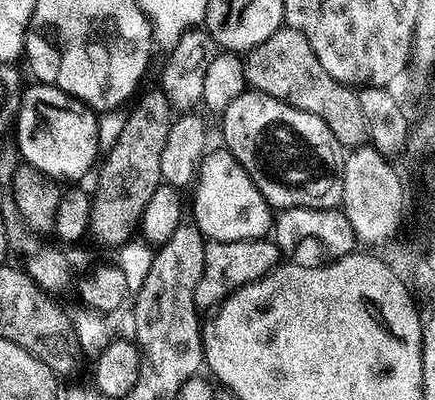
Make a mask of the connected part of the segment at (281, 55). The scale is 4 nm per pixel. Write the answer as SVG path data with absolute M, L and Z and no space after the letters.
M283 25L267 41L252 49L244 56L245 82L252 90L267 93L279 101L289 103L295 109L303 109L307 113L315 113L335 133L335 141L339 141L346 149L360 147L366 142L369 130L363 117L363 109L359 109L359 97L352 86L341 83L323 65L319 65L319 57L315 57L315 49L311 49L311 41L299 29Z

